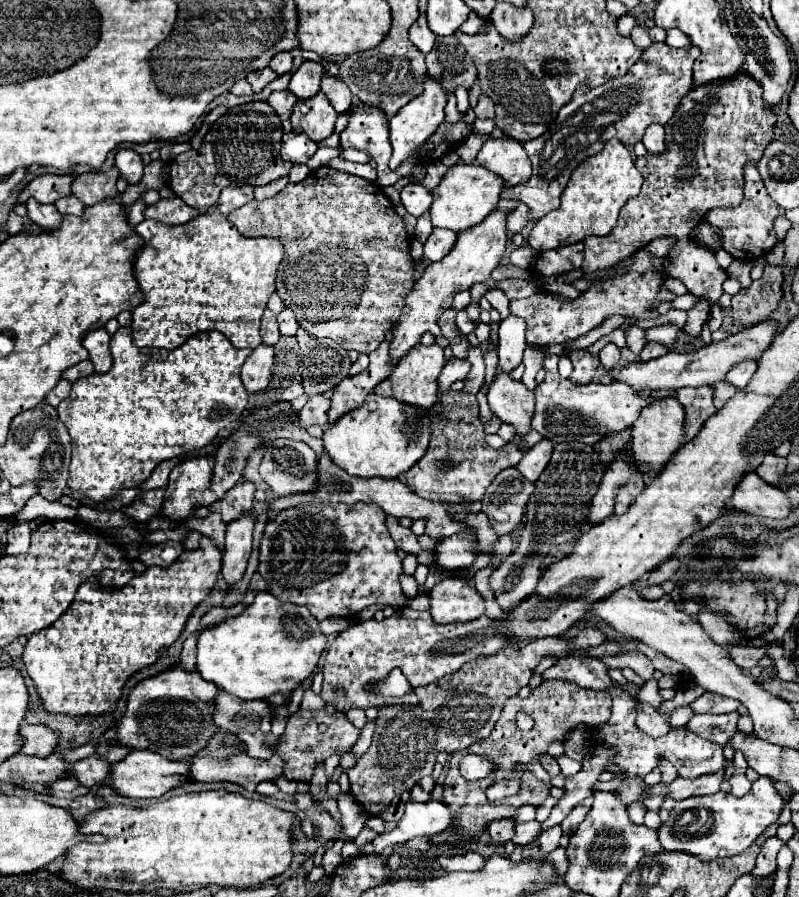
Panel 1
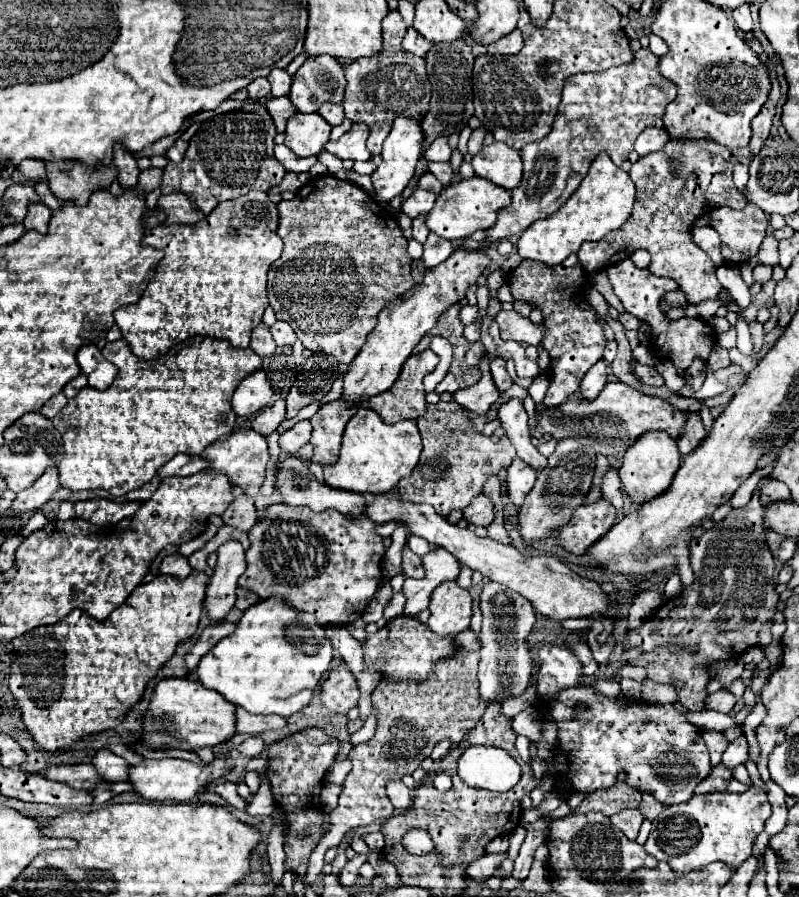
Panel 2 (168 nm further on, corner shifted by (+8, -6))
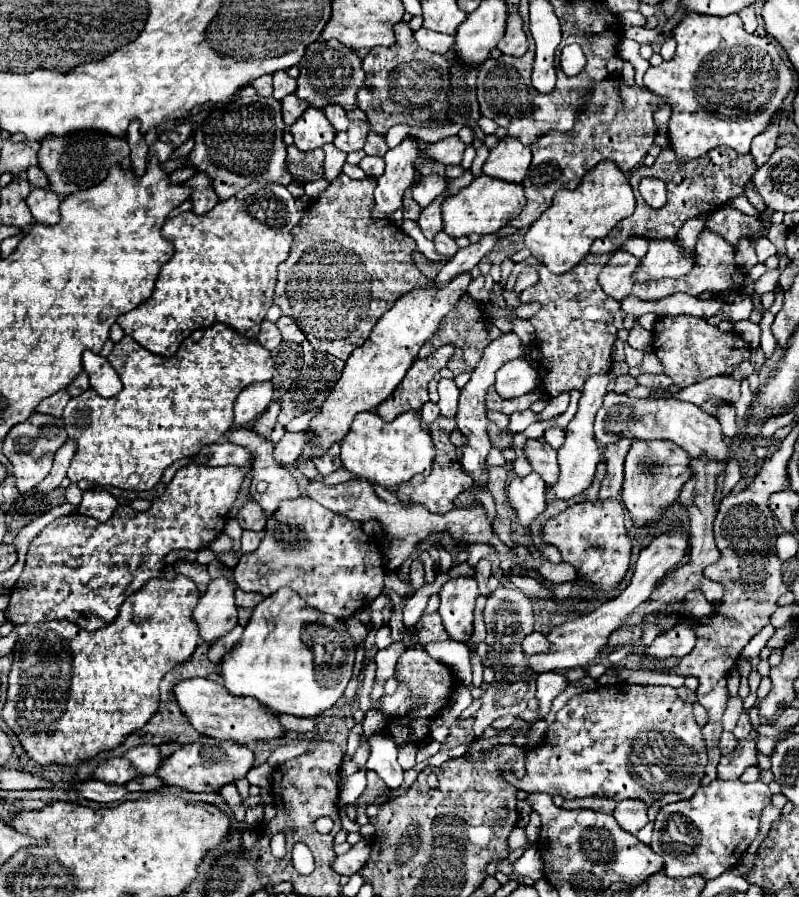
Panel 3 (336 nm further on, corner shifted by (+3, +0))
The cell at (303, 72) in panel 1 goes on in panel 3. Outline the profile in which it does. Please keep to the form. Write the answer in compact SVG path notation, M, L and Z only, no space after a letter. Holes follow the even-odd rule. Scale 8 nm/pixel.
M338 40L330 42L314 42L306 48L302 60L300 60L300 76L298 76L298 88L296 96L306 100L314 108L324 108L326 104L340 104L344 110L356 108L356 92L364 84L364 70L362 60L344 44Z

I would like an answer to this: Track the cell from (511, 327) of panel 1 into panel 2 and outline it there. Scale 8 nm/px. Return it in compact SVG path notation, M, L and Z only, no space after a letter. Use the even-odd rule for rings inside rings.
M495 358L495 360L491 362L491 376L493 376L493 382L495 382L495 386L497 386L499 392L505 392L505 390L511 388L511 384L513 384L513 378L509 376L503 358Z

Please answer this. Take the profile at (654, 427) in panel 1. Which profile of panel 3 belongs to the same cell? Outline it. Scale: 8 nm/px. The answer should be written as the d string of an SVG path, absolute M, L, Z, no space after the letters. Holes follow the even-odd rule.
M634 440L632 442L624 464L622 500L638 526L644 526L650 520L658 518L662 510L678 498L682 486L690 478L688 462L690 462L688 452L684 452L678 444L670 440Z

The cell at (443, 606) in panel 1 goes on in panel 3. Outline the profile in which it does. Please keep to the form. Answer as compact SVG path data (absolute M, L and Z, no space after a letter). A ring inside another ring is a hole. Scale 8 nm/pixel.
M452 578L440 588L438 614L442 616L444 628L452 640L458 642L470 640L474 630L472 628L474 600L478 594L480 592L474 578Z

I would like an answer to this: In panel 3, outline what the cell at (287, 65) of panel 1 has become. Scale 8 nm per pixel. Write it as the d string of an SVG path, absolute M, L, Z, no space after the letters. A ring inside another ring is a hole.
M276 72L274 74L274 98L282 100L284 96L292 94L296 90L296 80L290 78L286 72Z

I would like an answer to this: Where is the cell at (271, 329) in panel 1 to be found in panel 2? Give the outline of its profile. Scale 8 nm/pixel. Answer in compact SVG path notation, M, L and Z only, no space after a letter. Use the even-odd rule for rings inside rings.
M259 324L253 334L251 334L251 348L253 352L257 352L261 358L271 356L275 352L275 342L271 338L271 332L265 324Z

